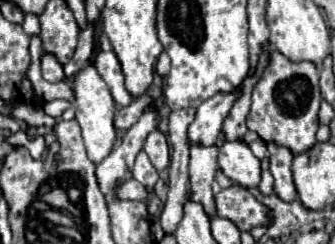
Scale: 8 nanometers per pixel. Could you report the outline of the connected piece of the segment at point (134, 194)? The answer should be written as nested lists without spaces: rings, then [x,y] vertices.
[[[125,180],[121,184],[117,184],[115,188],[115,196],[119,200],[147,200],[147,190],[137,182],[137,180]]]

